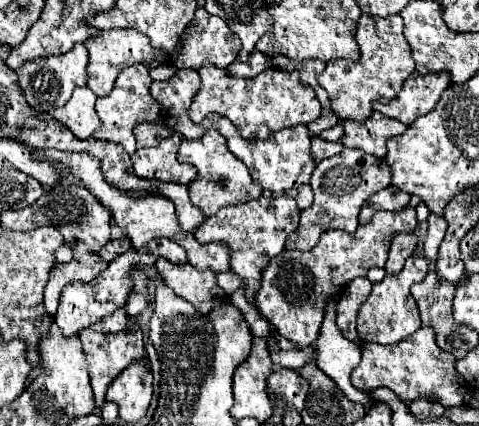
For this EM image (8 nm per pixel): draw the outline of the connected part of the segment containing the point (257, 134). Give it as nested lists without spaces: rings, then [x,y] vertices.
[[[206,60],[206,64],[198,68],[198,74],[200,74],[202,86],[188,110],[192,122],[196,124],[202,122],[206,114],[216,112],[220,116],[230,118],[232,124],[240,130],[240,134],[246,140],[264,140],[282,128],[310,124],[320,116],[320,102],[316,100],[312,86],[302,84],[296,70],[286,72],[278,68],[268,68],[260,72],[256,78],[240,80],[240,78],[228,76],[226,70],[220,70],[214,64],[208,64]]]

